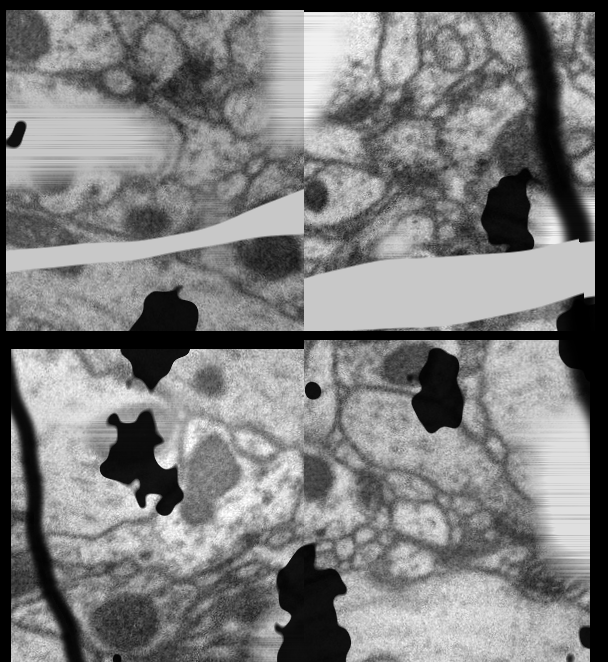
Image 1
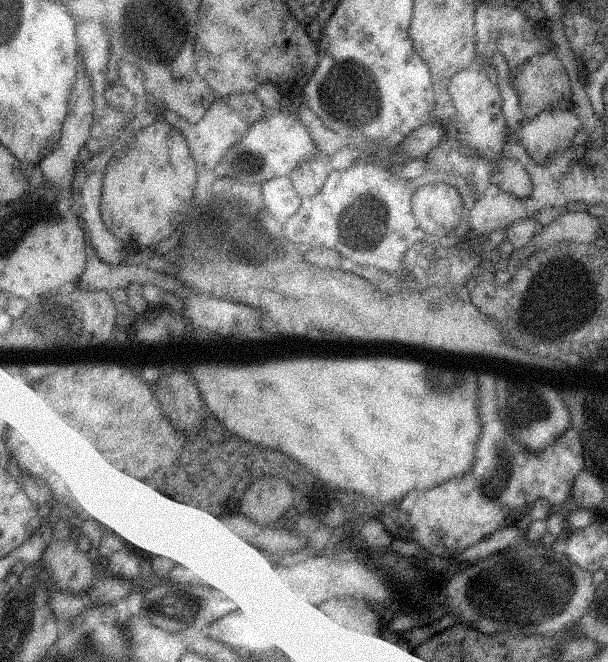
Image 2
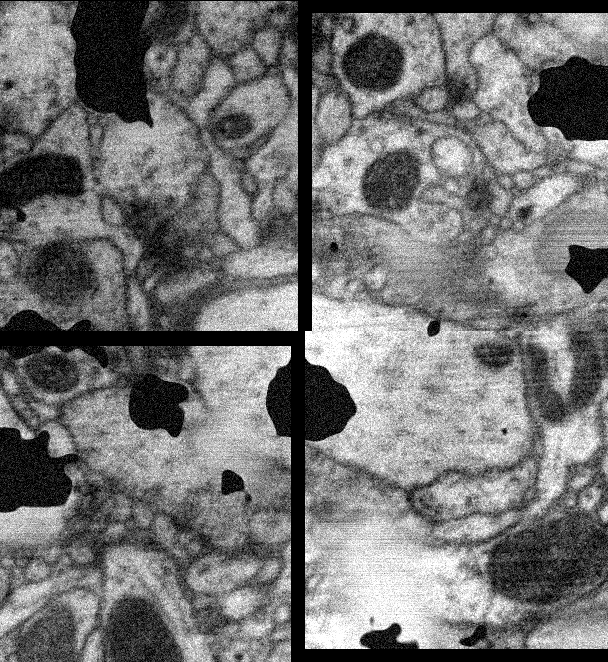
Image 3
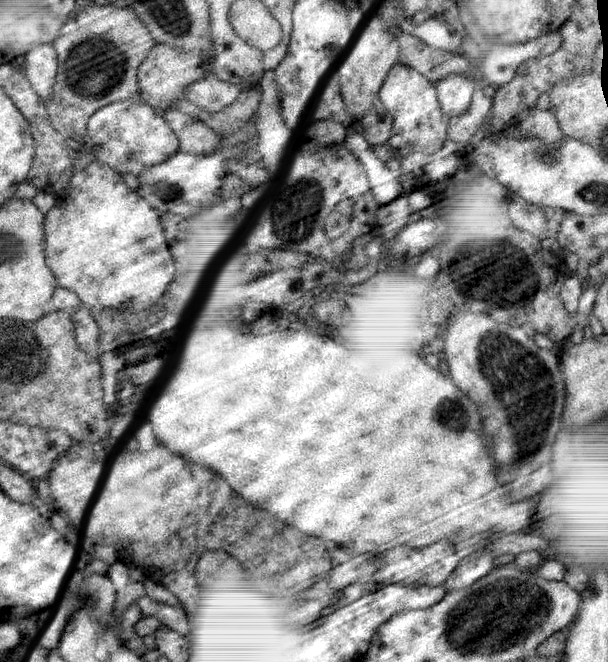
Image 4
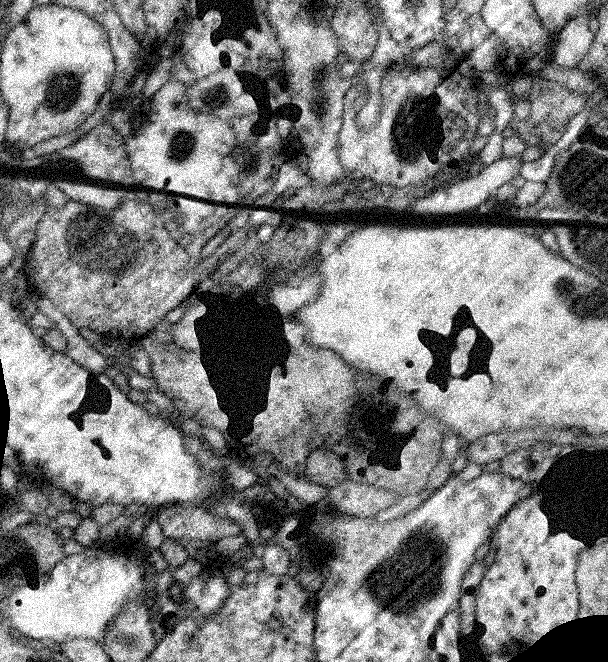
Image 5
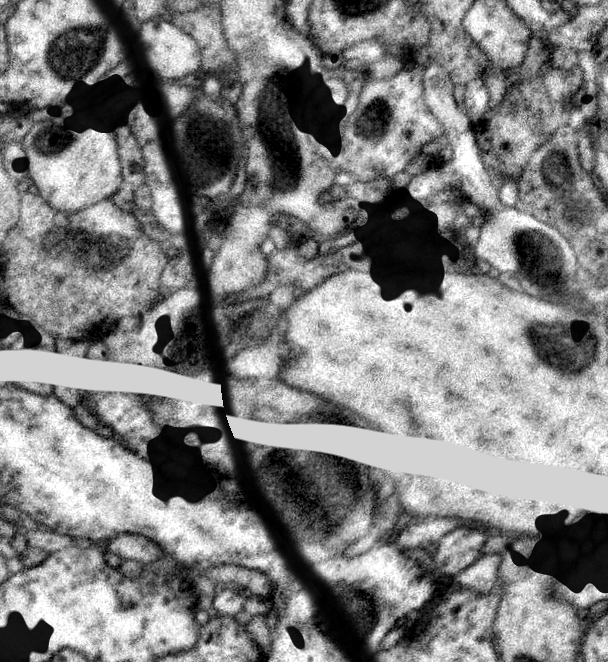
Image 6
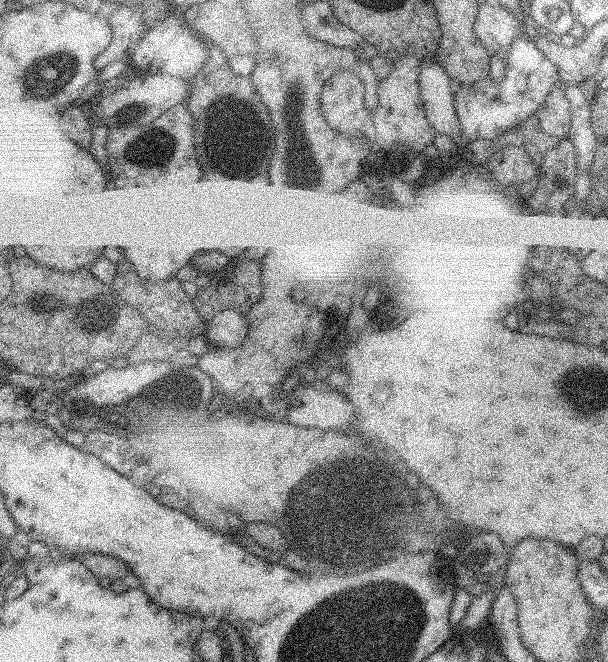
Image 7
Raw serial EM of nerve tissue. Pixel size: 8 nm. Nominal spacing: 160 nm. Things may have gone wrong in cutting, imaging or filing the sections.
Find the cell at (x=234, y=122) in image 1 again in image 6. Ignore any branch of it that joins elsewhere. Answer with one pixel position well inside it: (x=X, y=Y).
(x=522, y=0)

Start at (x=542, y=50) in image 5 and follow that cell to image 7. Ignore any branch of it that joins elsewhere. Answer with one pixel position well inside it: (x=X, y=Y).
(x=496, y=27)

